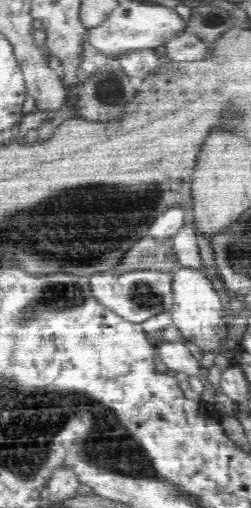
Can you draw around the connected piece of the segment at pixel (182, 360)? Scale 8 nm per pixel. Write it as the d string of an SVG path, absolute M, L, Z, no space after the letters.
M159 341L156 347L164 366L170 370L184 372L188 376L197 376L200 372L200 363L196 361L188 347L180 341Z

